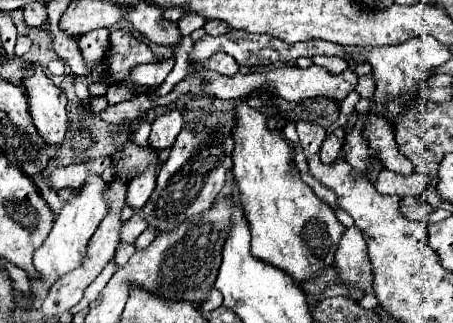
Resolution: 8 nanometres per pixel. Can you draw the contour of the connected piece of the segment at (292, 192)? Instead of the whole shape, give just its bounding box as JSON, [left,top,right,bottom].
[232,94,346,284]

